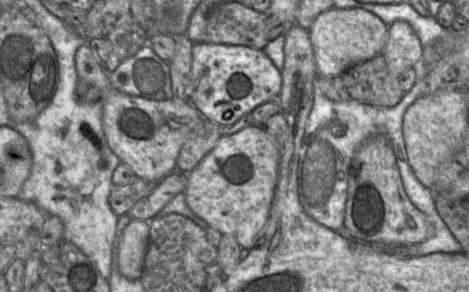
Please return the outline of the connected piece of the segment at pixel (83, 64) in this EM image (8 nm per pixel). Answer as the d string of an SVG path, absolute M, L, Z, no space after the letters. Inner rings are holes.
M88 45L77 49L75 66L80 79L100 90L104 134L109 148L121 162L126 164L137 178L148 181L160 181L178 170L176 168L180 149L200 119L204 118L198 109L182 99L155 101L119 91L111 84L109 75L102 71Z

